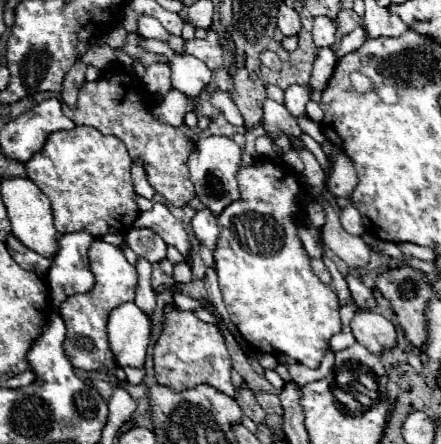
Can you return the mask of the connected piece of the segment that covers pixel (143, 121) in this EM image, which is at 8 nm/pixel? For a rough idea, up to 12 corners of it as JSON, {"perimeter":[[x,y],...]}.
{"perimeter":[[114,68],[66,104],[76,126],[120,138],[174,206],[194,196],[190,142]]}

